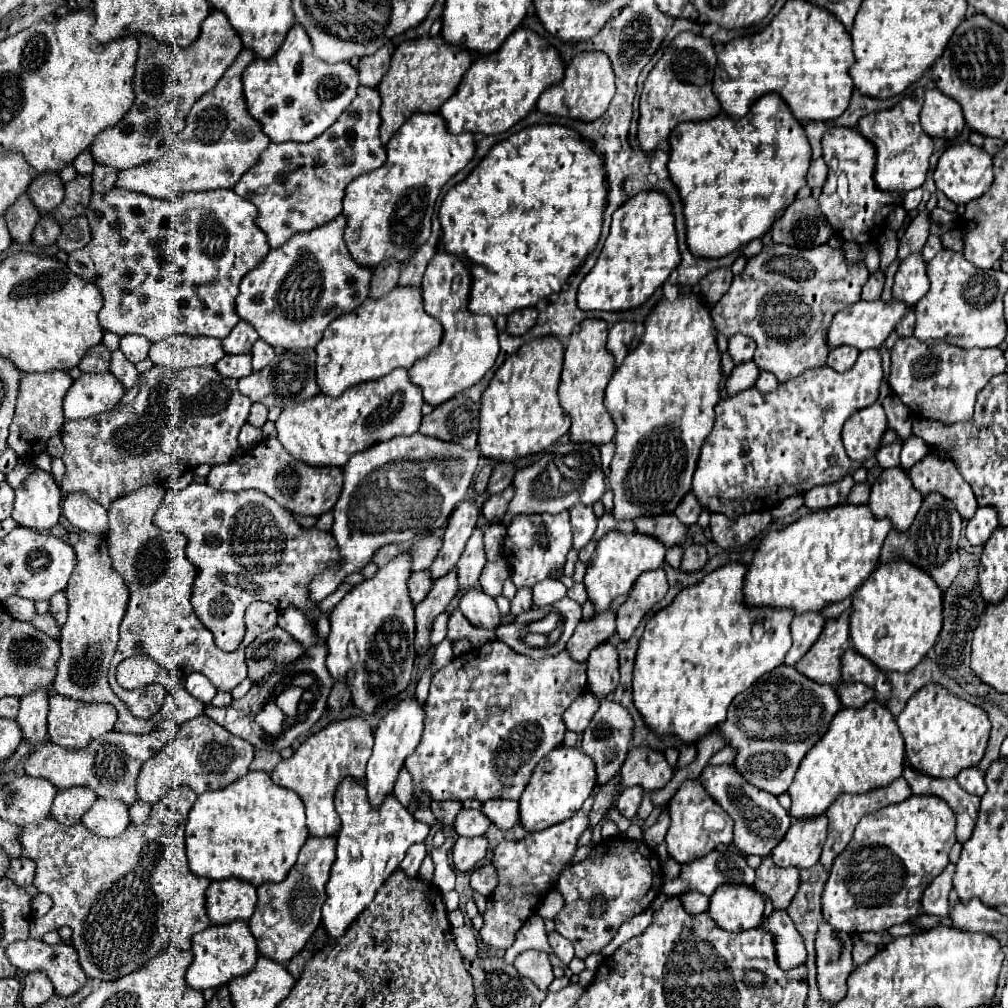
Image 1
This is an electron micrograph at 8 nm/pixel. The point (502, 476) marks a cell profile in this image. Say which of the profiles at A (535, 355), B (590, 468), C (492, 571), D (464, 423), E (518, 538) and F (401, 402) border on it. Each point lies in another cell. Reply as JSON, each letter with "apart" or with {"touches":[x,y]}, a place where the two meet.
{"A":{"touches":[505,461]},"B":{"touches":[511,478]},"C":"apart","D":"apart","E":"apart","F":"apart"}

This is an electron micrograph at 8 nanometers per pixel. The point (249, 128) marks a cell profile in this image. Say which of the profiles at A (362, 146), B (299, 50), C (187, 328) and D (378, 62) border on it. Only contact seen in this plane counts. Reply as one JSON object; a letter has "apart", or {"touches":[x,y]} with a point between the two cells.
{"A":{"touches":[251,166]},"B":{"touches":[247,108]},"C":{"touches":[168,199]},"D":"apart"}

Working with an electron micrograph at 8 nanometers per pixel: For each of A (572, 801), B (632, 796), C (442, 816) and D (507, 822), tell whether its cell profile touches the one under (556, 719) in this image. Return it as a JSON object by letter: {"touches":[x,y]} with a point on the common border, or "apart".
{"A":{"touches":[528,783]},"B":"apart","C":{"touches":[447,800]},"D":{"touches":[501,798]}}

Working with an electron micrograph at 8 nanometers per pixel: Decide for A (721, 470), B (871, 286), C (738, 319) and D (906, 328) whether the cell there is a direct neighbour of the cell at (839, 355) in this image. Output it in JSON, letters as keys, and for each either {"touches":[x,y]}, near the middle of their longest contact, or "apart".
{"A":{"touches":[844,371]},"B":"apart","C":{"touches":[826,357]},"D":"apart"}

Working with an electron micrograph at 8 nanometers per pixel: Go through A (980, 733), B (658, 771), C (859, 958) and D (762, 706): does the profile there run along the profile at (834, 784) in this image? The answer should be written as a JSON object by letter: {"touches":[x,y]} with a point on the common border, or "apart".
{"A":{"touches":[902,740]},"B":"apart","C":"apart","D":{"touches":[813,747]}}

